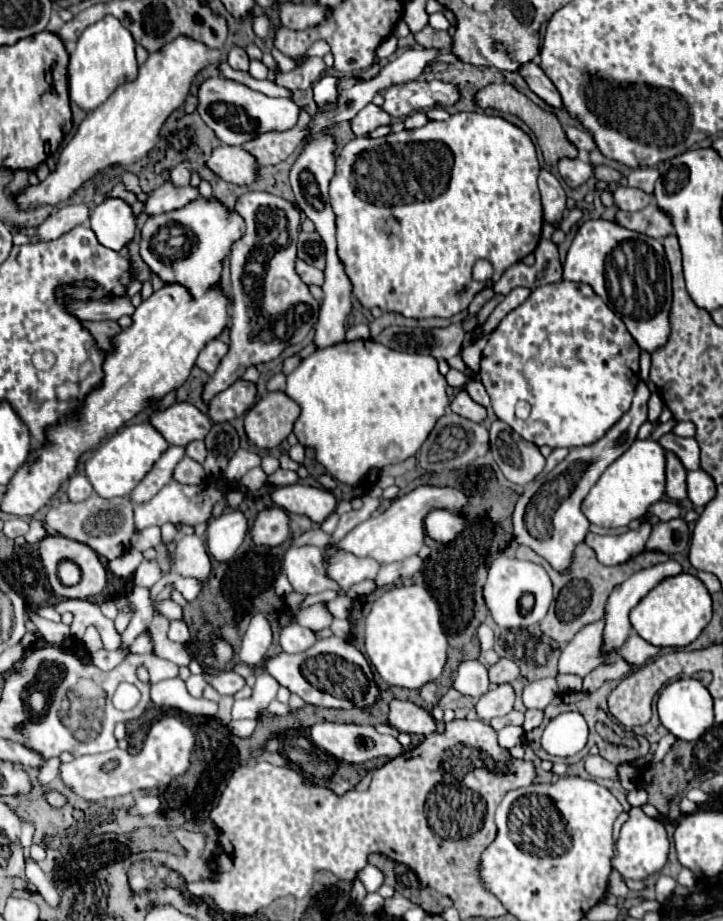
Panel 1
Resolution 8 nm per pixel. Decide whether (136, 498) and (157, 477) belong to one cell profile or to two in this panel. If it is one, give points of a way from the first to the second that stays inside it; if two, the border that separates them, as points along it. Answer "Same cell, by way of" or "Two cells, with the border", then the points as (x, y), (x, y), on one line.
Same cell, by way of (141, 492)

